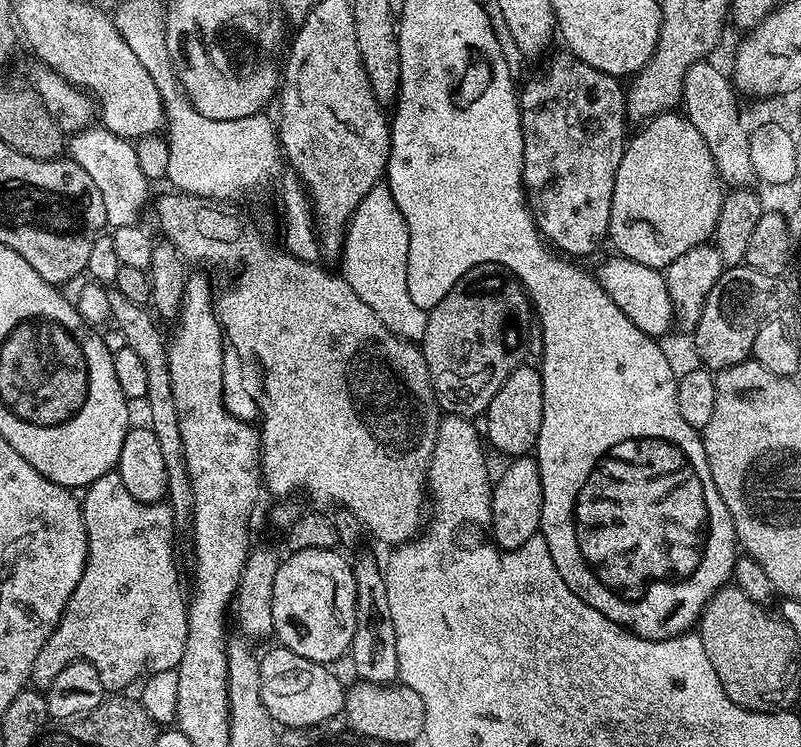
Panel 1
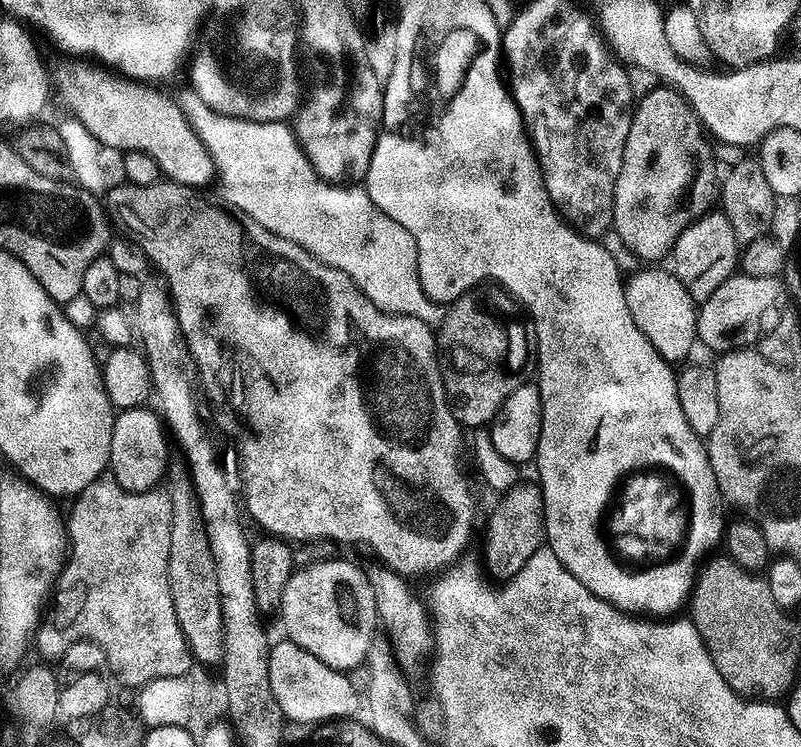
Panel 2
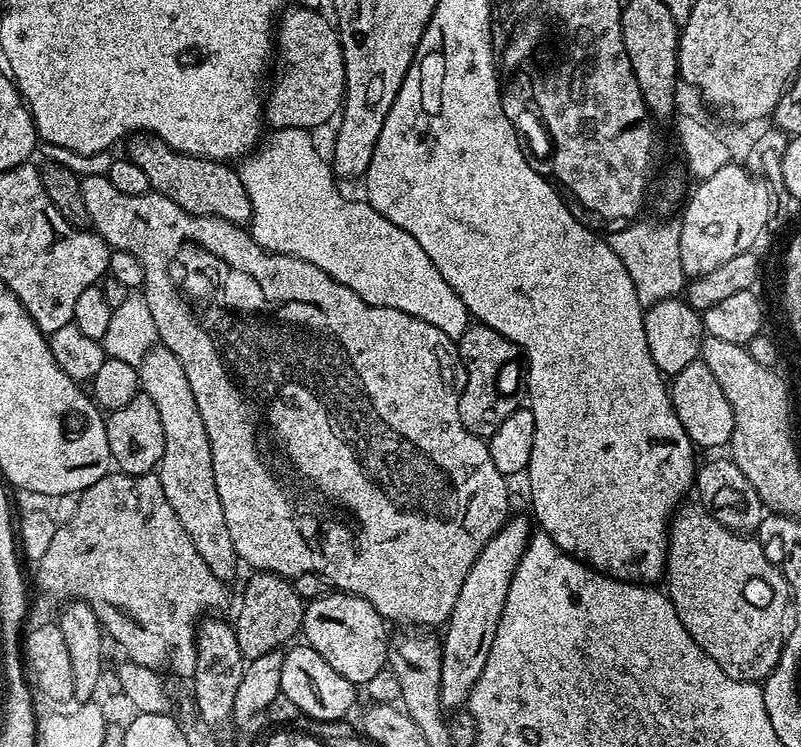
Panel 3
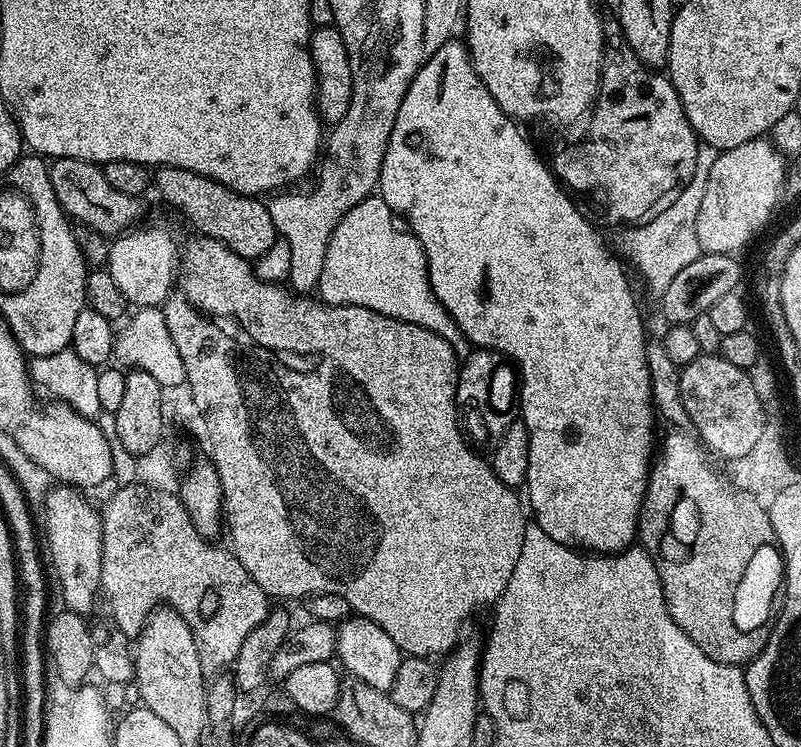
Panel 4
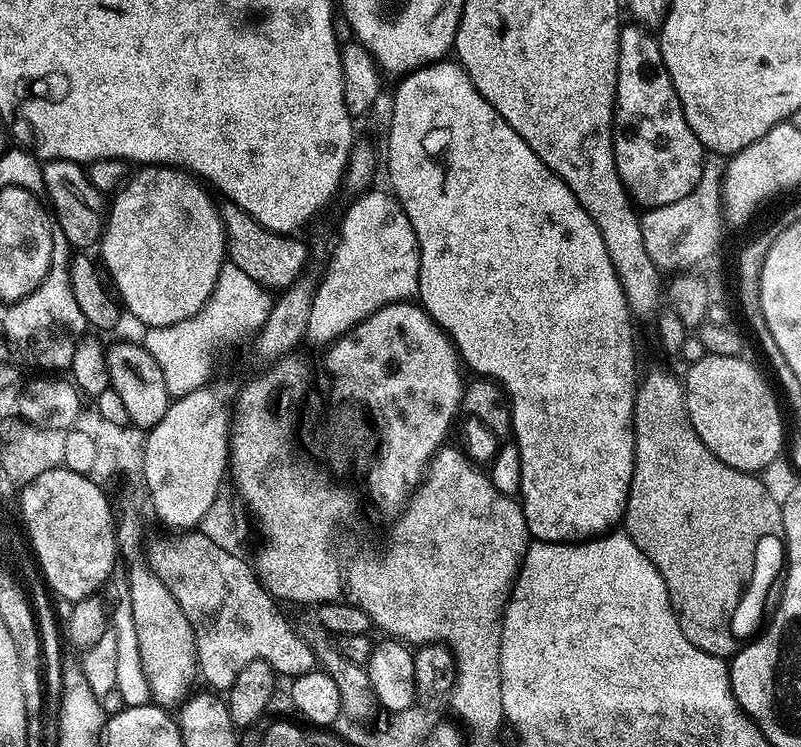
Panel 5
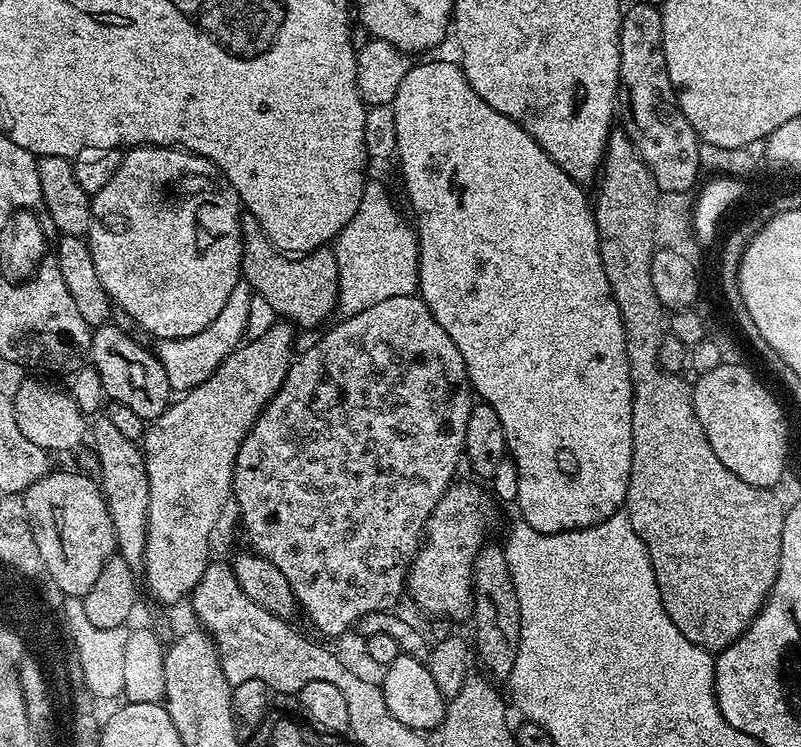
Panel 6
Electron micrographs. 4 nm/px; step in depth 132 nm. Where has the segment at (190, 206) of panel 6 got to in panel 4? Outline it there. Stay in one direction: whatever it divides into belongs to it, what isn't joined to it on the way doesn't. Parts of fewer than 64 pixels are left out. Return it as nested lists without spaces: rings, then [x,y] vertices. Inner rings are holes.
[[[133,227],[127,232],[120,233],[109,246],[109,260],[106,271],[110,278],[122,290],[129,305],[137,309],[157,307],[167,300],[176,283],[176,273],[180,263],[181,249],[176,248],[176,240],[164,228]]]

